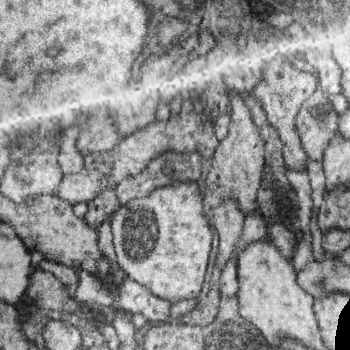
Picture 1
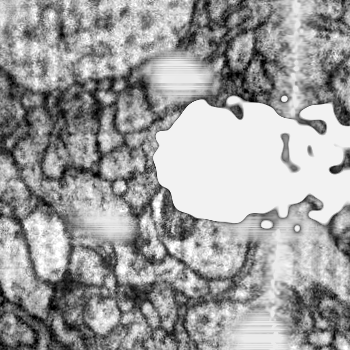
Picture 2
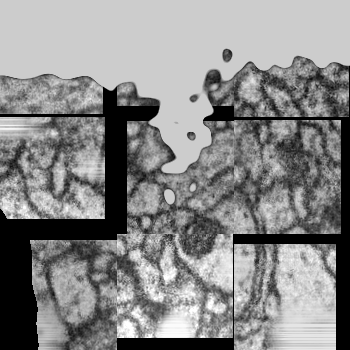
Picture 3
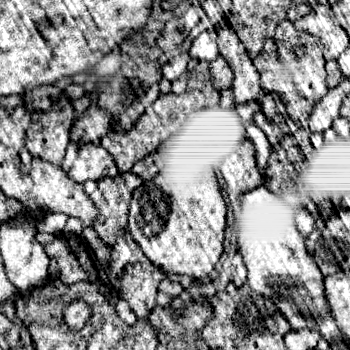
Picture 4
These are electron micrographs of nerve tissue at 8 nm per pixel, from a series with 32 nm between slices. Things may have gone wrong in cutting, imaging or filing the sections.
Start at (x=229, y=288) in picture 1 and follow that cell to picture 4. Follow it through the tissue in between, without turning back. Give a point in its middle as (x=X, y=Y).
(x=239, y=269)

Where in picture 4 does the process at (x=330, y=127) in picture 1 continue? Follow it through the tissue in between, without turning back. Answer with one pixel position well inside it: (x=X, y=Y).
(x=310, y=79)

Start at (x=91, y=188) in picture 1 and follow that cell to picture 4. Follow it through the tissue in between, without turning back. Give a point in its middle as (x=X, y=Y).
(x=94, y=162)

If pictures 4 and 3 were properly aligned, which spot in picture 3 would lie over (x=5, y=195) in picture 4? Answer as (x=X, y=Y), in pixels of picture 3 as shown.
(x=39, y=212)

